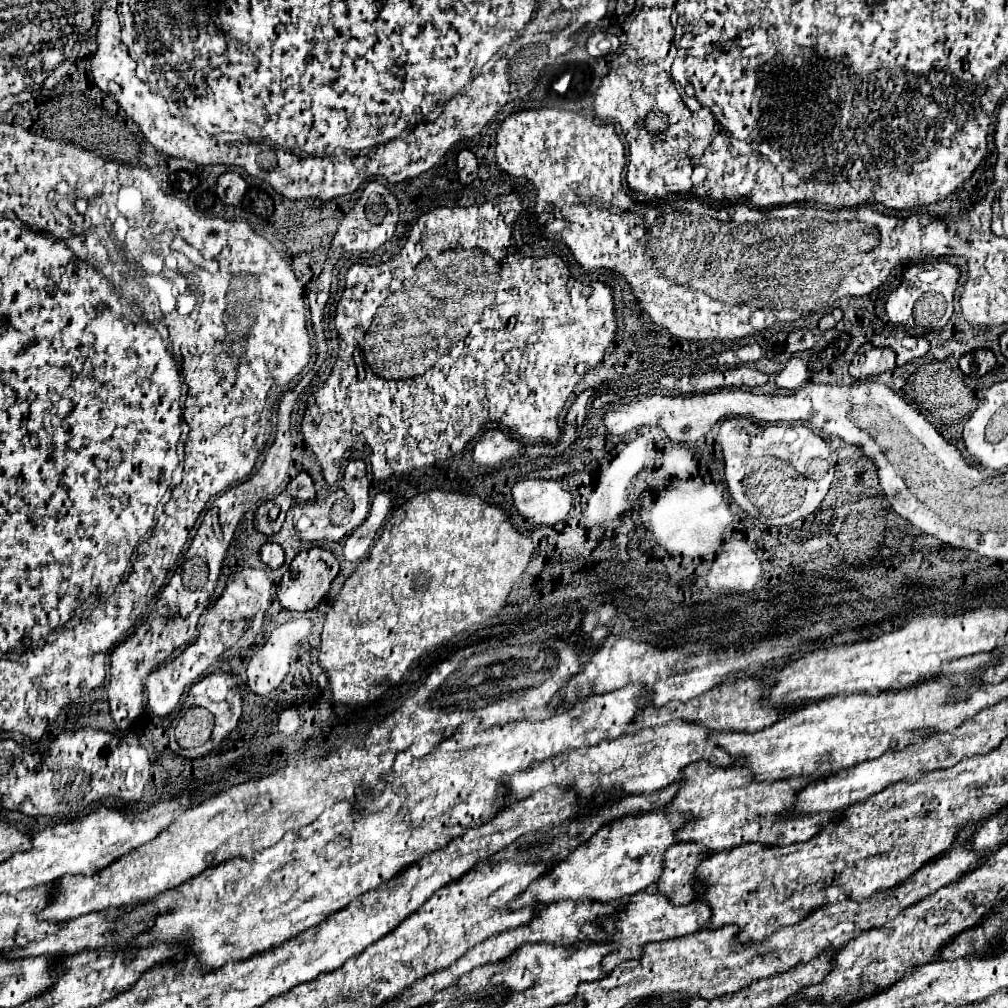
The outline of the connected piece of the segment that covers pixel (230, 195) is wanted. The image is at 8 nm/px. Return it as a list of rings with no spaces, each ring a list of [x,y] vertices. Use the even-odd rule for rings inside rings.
[[[227,171],[227,173],[219,175],[219,179],[217,179],[217,195],[221,197],[223,203],[237,205],[243,199],[245,191],[247,191],[247,183],[239,173]]]

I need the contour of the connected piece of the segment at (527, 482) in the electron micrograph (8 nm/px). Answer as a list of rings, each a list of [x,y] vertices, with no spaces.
[[[521,479],[511,489],[517,511],[537,523],[555,525],[571,511],[571,493],[551,479]]]

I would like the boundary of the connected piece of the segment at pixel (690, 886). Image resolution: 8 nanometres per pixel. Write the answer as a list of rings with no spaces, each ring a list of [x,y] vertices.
[[[679,843],[679,845],[671,847],[665,855],[663,875],[655,883],[657,891],[661,895],[669,895],[675,905],[685,905],[685,903],[695,901],[697,899],[697,883],[693,883],[693,875],[697,875],[697,867],[705,859],[707,859],[707,851],[705,851],[705,847],[701,847],[697,843]]]

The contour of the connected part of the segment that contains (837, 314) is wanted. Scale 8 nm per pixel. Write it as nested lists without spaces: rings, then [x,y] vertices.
[[[835,309],[835,311],[831,311],[829,315],[825,315],[825,317],[821,317],[821,319],[819,319],[819,329],[821,329],[821,331],[827,331],[827,329],[835,327],[835,325],[841,321],[841,317],[843,317],[841,309]]]

